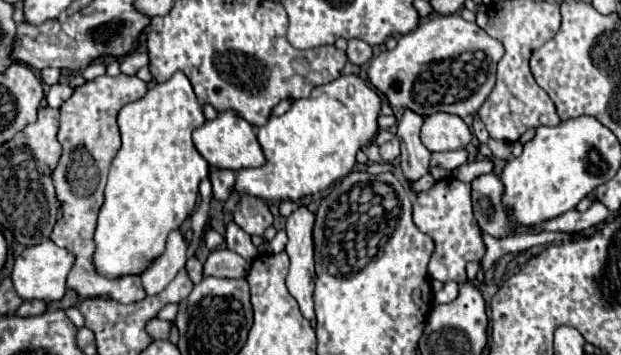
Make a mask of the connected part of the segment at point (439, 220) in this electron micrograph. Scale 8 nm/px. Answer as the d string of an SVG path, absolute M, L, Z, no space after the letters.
M454 177L436 181L436 185L430 191L420 193L418 199L414 201L414 223L420 231L424 231L434 239L434 253L428 263L428 275L442 283L448 283L448 281L464 283L466 263L482 261L486 253L482 235L480 235L482 231L472 213L468 183L462 183Z

